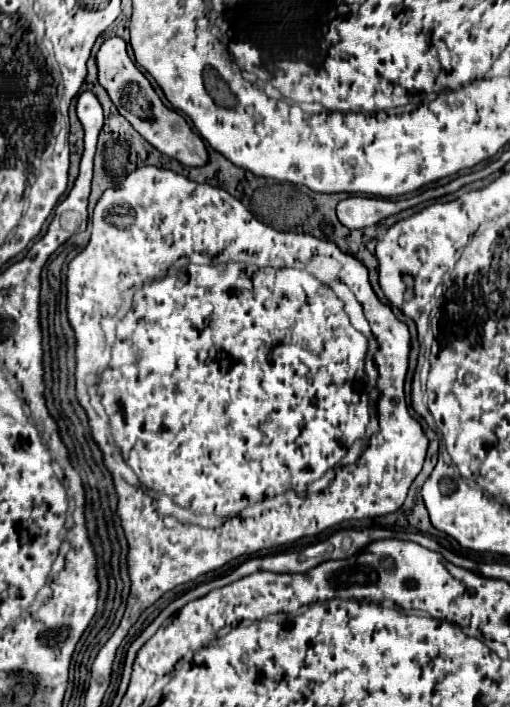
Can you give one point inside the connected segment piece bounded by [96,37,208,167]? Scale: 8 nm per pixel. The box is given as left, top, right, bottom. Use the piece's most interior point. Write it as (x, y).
(130, 91)

